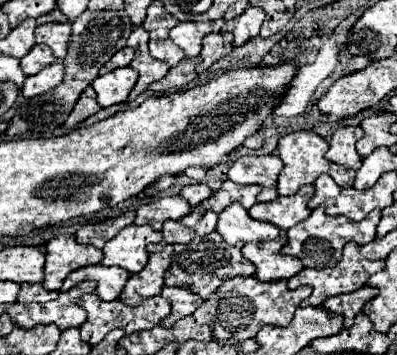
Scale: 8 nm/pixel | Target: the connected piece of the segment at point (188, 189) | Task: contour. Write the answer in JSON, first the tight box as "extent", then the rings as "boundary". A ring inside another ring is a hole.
{"extent":[180,184,212,208],"boundary":[[[192,184],[192,186],[184,186],[180,196],[194,208],[198,206],[202,200],[210,198],[212,196],[212,190],[206,186],[206,184]]]}

